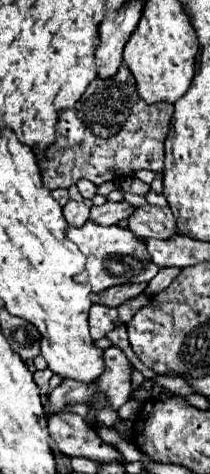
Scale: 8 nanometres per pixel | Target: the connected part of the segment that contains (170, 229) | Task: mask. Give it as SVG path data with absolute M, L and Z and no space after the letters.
M145 205L135 209L135 213L129 217L129 231L141 239L171 239L177 235L177 223L169 207Z

